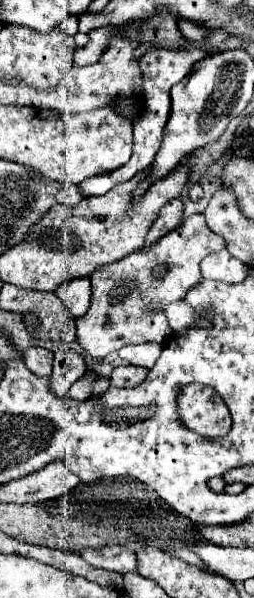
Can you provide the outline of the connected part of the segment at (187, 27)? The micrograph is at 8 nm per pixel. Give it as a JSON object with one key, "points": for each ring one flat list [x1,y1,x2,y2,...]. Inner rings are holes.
{"points":[[177,17,177,27,179,27,179,33,183,35,183,39,197,41,197,43,203,43,205,41,205,33,197,25,193,25,191,21]]}

